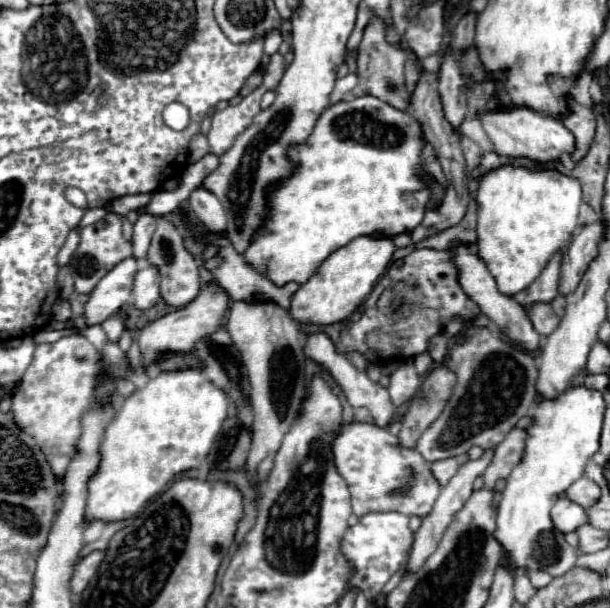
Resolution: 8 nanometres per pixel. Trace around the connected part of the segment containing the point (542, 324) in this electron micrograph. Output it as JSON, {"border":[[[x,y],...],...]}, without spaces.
{"border":[[[535,302],[535,304],[529,304],[525,310],[527,310],[527,316],[529,316],[531,324],[535,326],[535,330],[543,336],[549,336],[559,324],[559,316],[553,312],[551,304]]]}

